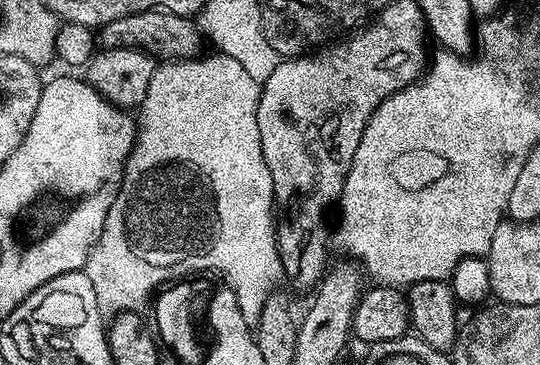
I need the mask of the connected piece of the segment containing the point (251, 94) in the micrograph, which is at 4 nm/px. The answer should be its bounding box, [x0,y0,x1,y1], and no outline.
[86,55,280,298]

